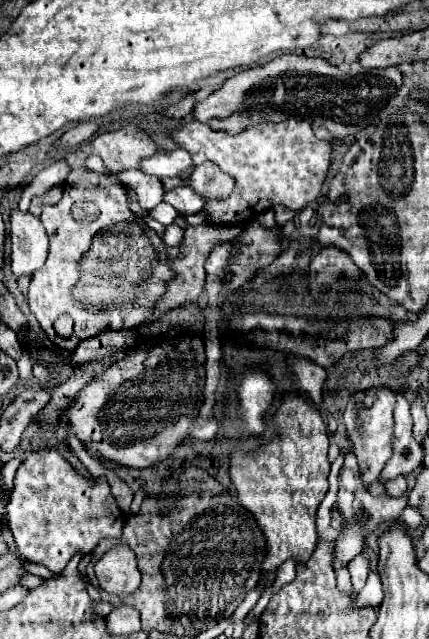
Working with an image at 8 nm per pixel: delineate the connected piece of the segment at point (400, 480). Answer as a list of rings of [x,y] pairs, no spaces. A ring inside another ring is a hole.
[[[398,476],[396,480],[392,480],[392,482],[388,482],[388,484],[384,484],[386,486],[386,492],[390,494],[390,496],[394,496],[394,498],[400,498],[400,496],[404,496],[406,494],[406,480],[404,480],[404,476]]]

